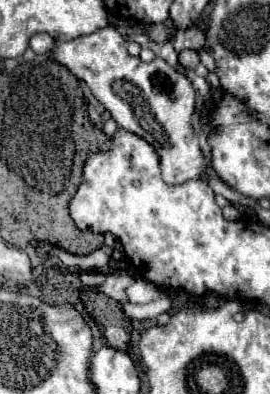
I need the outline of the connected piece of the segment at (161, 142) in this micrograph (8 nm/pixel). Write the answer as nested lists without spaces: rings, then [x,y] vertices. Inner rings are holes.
[[[104,27],[90,35],[56,43],[52,57],[66,65],[76,77],[86,81],[94,97],[104,103],[116,119],[118,127],[144,137],[156,147],[160,155],[162,179],[168,185],[182,185],[190,179],[212,177],[210,159],[200,149],[198,135],[192,129],[196,97],[194,87],[172,65],[164,59],[144,63],[140,57],[130,57],[126,51],[126,39],[114,27]]]

